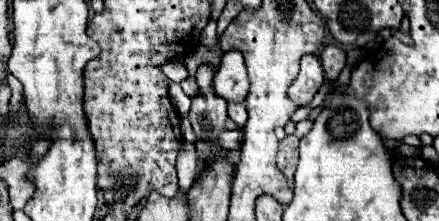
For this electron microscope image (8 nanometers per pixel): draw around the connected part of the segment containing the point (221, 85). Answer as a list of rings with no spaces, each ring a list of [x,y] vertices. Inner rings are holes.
[[[230,50],[222,56],[222,64],[214,76],[214,90],[226,102],[242,102],[248,96],[248,74],[238,50]]]

